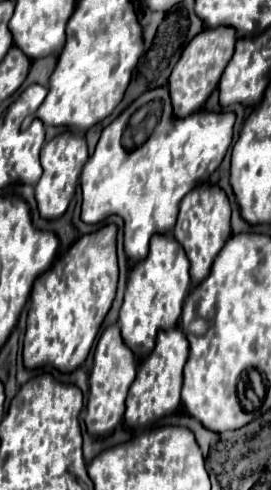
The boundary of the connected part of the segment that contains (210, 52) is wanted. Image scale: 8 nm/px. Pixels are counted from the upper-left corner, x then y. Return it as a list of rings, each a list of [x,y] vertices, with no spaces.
[[[217,27],[217,29],[205,29],[199,33],[181,53],[181,59],[173,67],[173,73],[169,77],[169,93],[173,101],[173,113],[175,117],[183,119],[203,107],[207,97],[217,87],[223,69],[227,67],[229,59],[233,57],[237,33],[229,27]]]

